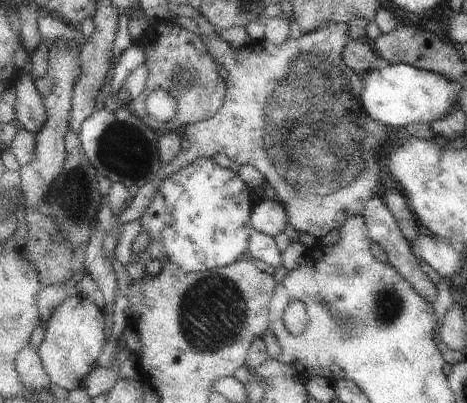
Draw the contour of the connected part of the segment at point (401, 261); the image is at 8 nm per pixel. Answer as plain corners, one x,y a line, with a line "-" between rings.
376,196
370,199
366,203
366,209
362,213
362,217
365,219
365,223
368,226
370,237
373,239
373,243
379,244
385,253
388,255
388,262
397,268
398,273
406,280
416,291
429,301
434,303
436,297
438,297
438,289
434,281
426,275
426,271
420,267
420,260
413,252
411,243
406,239
399,221
394,217
392,211
381,196

